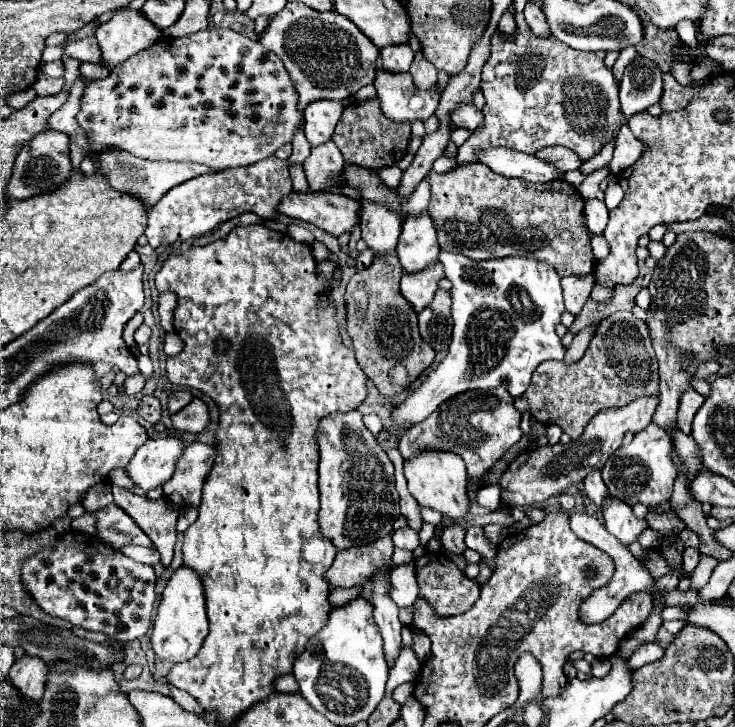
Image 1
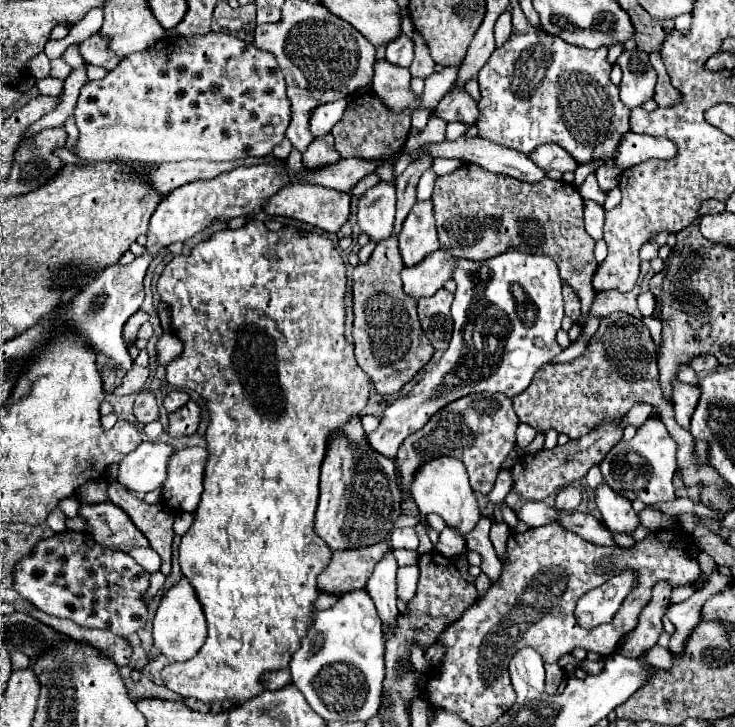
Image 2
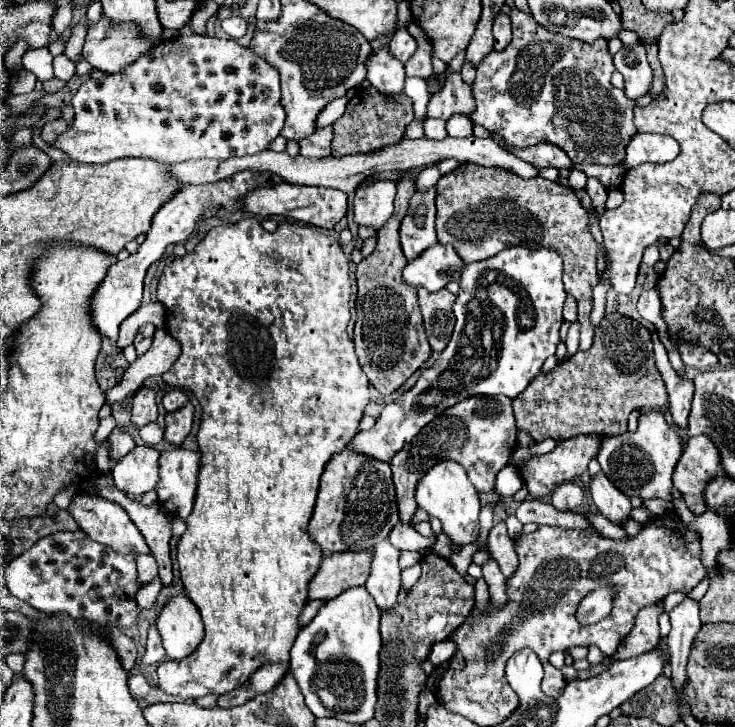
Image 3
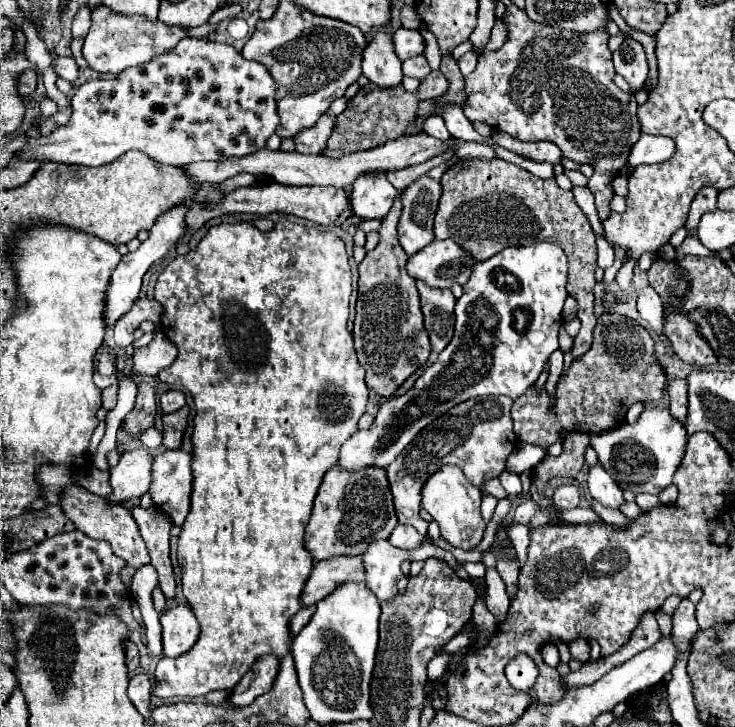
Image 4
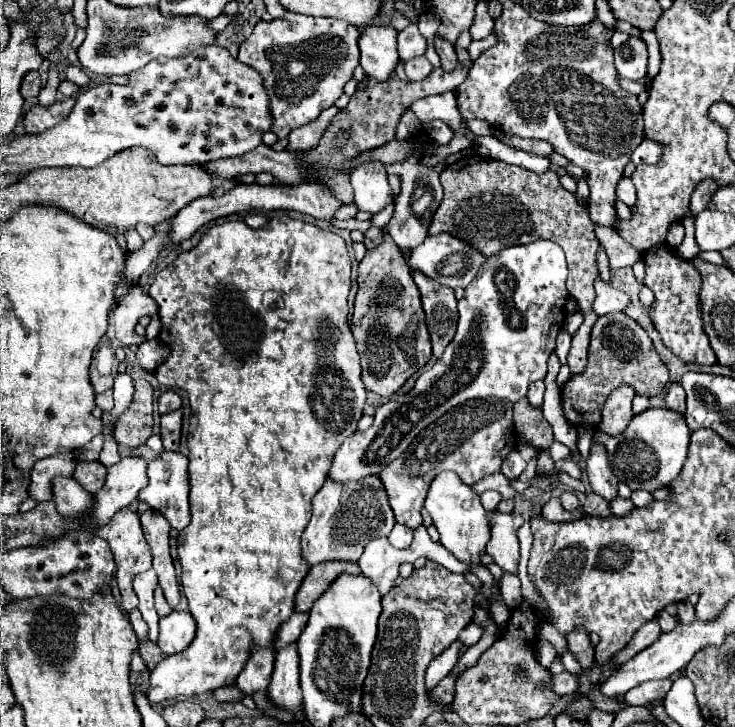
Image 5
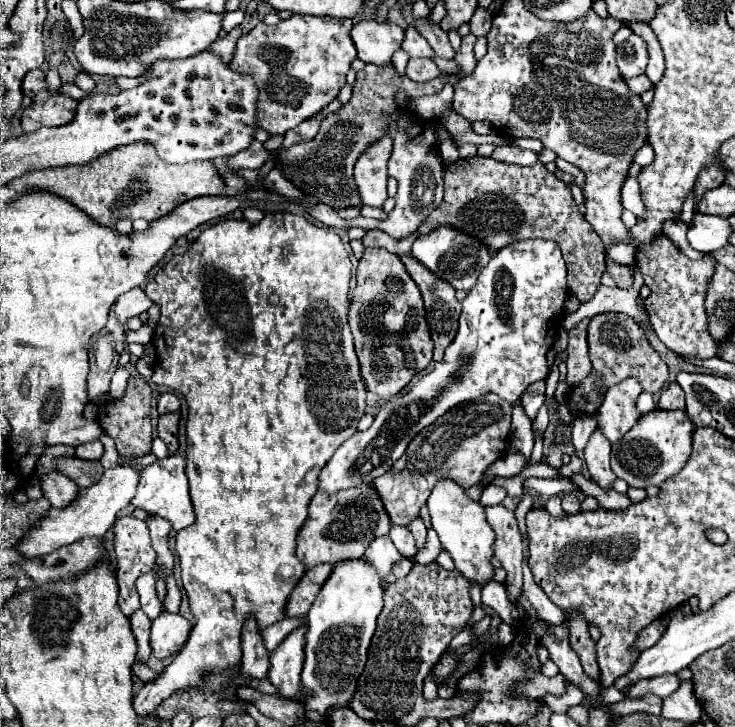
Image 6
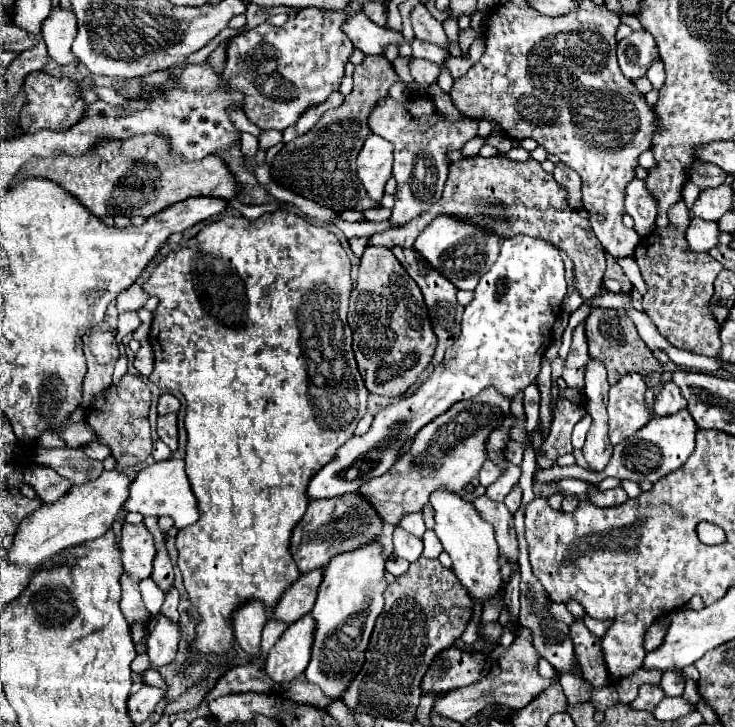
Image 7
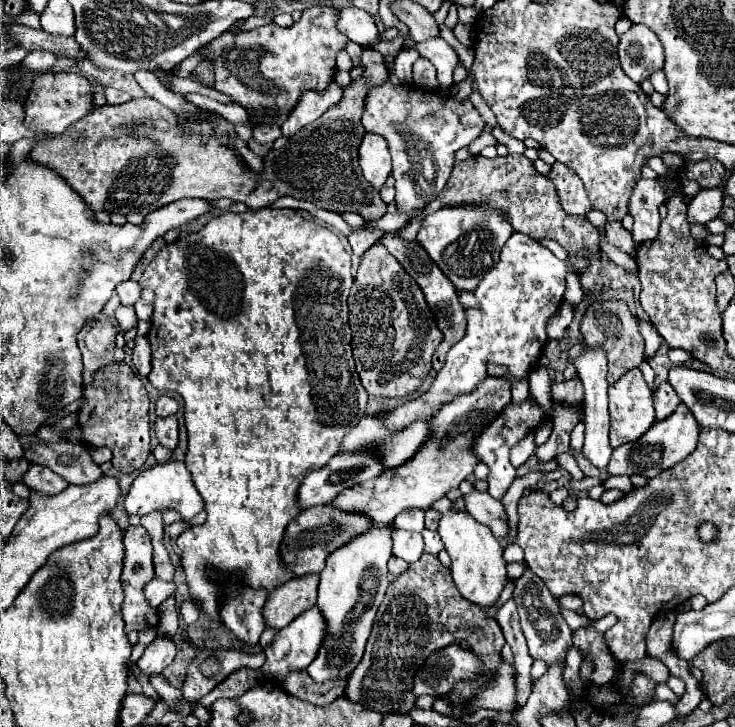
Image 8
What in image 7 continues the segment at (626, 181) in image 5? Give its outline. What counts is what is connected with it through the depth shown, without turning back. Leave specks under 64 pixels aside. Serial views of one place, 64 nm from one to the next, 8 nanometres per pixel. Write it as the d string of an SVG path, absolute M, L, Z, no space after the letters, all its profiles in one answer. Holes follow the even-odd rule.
M632 180L626 188L626 212L634 218L634 230L640 238L650 236L656 228L658 200L650 194L644 180Z

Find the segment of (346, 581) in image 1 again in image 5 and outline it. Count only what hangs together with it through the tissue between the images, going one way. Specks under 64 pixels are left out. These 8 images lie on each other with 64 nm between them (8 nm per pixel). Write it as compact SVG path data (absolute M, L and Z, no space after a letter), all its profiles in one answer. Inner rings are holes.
M322 562L316 566L310 566L306 578L302 580L294 604L298 612L308 612L318 596L330 586L330 580L338 576L338 572L360 572L358 564L342 564L342 562Z

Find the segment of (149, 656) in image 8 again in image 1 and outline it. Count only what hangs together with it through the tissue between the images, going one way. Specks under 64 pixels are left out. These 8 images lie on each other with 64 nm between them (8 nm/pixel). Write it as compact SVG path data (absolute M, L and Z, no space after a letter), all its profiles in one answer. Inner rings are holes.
M182 566L172 574L170 582L166 584L162 592L162 600L156 610L154 630L150 636L152 648L156 656L168 662L184 662L198 654L206 634L208 634L208 616L206 616L206 606L204 606L202 584L198 582L196 572L190 572L190 568Z

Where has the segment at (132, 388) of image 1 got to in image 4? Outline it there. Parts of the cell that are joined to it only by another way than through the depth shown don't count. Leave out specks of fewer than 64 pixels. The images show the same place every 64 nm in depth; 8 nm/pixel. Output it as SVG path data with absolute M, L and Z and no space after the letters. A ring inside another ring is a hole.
M158 332L148 346L134 350L132 354L132 360L136 358L134 370L146 376L158 376L158 372L162 368L168 368L176 360L176 356L178 356L176 346L162 332ZM110 386L102 392L102 408L104 410L112 410L116 406L116 392L118 392L116 386Z

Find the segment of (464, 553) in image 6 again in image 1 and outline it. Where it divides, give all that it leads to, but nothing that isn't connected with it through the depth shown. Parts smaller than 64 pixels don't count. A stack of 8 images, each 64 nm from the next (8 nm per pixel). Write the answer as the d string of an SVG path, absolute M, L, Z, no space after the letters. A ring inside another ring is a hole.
M420 452L410 458L410 462L404 462L404 474L408 480L408 490L420 506L440 512L450 522L460 522L466 518L470 508L468 476L462 458L454 456L454 452Z

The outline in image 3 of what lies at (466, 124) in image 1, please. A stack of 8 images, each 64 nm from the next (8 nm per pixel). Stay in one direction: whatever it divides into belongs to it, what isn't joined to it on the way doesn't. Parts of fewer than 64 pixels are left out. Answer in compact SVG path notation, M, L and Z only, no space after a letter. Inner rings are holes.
M446 70L446 84L438 94L430 96L426 118L444 118L448 120L452 114L460 112L468 116L474 112L474 98L470 92L470 86L462 80L460 72L448 72Z

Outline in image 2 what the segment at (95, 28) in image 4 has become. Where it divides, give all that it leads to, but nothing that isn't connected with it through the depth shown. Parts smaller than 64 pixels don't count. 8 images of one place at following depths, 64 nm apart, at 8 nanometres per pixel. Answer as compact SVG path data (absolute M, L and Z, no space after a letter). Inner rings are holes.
M100 32L92 34L88 40L84 40L80 44L80 52L82 52L82 58L86 64L94 64L94 66L102 66L106 70L114 70L120 60L124 56L116 56L110 48L108 48L108 40L102 38Z

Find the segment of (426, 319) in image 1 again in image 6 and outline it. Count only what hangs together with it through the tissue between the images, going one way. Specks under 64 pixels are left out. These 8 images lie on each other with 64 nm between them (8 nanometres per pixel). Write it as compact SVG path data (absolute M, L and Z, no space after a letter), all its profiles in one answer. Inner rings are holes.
M400 256L400 260L404 262L408 274L412 276L412 280L418 284L420 292L422 292L422 298L424 298L424 304L426 304L426 318L428 318L428 326L430 326L430 332L432 332L432 338L434 338L434 362L440 362L442 356L444 356L444 350L448 348L448 344L454 340L456 336L456 330L458 330L458 316L462 312L462 304L456 300L456 290L446 284L446 280L434 276L428 268L424 268L414 256Z

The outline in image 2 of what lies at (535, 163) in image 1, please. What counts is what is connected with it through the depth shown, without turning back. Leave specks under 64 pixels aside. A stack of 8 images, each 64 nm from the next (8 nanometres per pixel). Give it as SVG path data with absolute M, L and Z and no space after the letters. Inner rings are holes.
M458 138L458 140L444 140L444 142L438 142L438 144L424 144L420 146L416 152L408 152L404 148L406 154L412 156L412 160L418 160L422 158L424 154L430 156L430 158L458 158L462 162L472 162L472 164L478 164L490 172L498 172L498 174L506 174L506 176L512 176L512 178L518 178L518 180L524 180L524 182L538 182L544 178L544 170L540 170L526 154L522 152L514 152L512 148L502 148L500 144L494 144L486 138Z

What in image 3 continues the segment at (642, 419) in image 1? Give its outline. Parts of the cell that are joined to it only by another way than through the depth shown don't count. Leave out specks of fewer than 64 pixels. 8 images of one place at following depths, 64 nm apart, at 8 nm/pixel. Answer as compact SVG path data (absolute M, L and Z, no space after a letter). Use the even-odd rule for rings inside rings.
M574 436L574 438L568 438L568 440L560 442L552 452L544 454L544 456L538 456L538 458L532 458L526 466L522 466L520 476L522 476L524 484L530 490L530 496L532 498L542 498L546 494L552 494L552 490L558 484L580 478L588 468L588 460L592 456L596 456L598 440L600 440L598 436Z

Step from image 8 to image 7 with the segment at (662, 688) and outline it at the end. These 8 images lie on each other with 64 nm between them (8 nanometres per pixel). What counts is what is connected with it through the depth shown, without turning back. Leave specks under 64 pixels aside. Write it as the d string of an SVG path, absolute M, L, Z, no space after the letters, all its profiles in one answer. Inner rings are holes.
M644 684L640 686L640 692L638 692L638 698L630 704L632 708L636 710L654 710L654 706L664 698L664 690L660 686L652 686L652 684Z

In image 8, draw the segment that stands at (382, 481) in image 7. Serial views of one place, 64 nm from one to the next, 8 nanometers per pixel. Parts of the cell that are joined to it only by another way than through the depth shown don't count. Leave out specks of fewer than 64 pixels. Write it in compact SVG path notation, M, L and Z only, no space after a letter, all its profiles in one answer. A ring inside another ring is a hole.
M486 376L474 392L456 396L430 420L432 438L422 446L422 452L418 452L414 460L408 460L402 468L392 468L390 472L382 472L372 480L340 492L332 500L332 506L342 512L364 514L378 526L392 524L394 516L406 508L428 510L432 502L442 498L450 488L458 488L460 482L472 474L478 460L474 460L474 454L470 452L470 442L508 402L510 382L506 376Z

